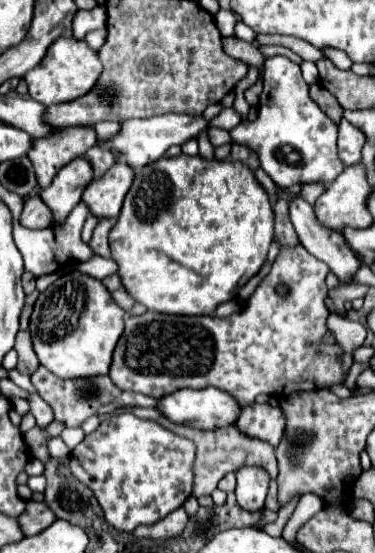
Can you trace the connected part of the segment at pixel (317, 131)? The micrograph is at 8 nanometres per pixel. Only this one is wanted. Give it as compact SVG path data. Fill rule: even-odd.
M284 56L266 58L264 90L254 122L242 122L230 130L234 144L246 144L260 158L262 170L278 188L306 182L332 182L344 164L336 150L336 124L308 96L308 84L302 78L300 66Z

